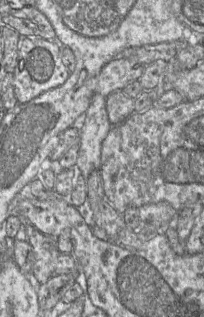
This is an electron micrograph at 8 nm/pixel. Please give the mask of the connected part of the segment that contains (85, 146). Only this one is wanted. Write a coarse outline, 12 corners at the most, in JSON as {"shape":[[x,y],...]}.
{"shape":[[95,94],[80,122],[76,167],[87,178],[101,166],[112,125],[106,97]]}

